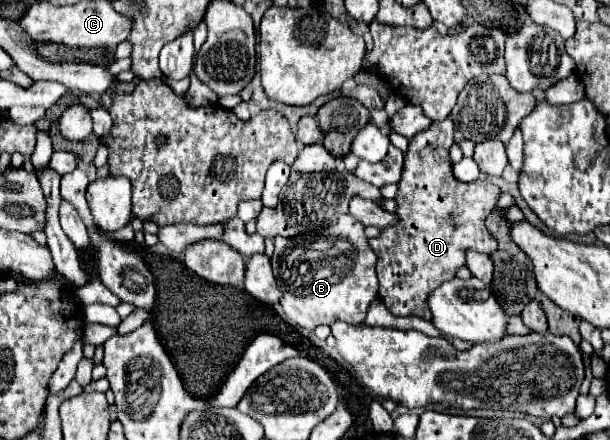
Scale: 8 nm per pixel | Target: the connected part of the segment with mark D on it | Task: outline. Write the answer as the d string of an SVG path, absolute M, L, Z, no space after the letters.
M449 116L411 138L397 194L401 224L383 228L379 238L369 240L373 252L377 252L379 298L395 316L415 314L429 320L429 308L425 308L429 292L437 284L455 278L457 268L465 264L465 250L491 254L497 248L497 242L485 228L485 218L495 208L499 188L485 180L457 184L447 158L451 144L453 120Z

